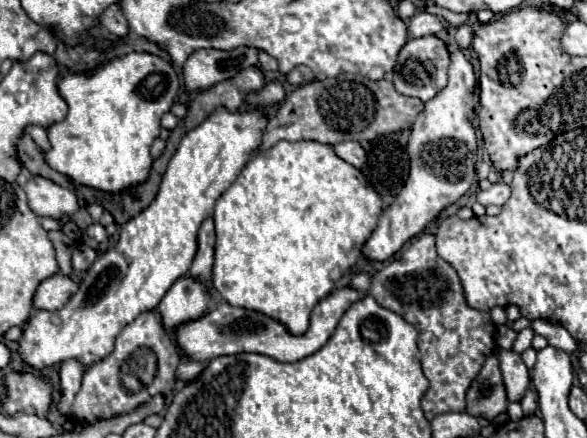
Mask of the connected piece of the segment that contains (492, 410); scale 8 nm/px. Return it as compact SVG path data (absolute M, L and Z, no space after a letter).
M488 356L466 392L466 412L494 420L508 408L508 396L496 356Z

